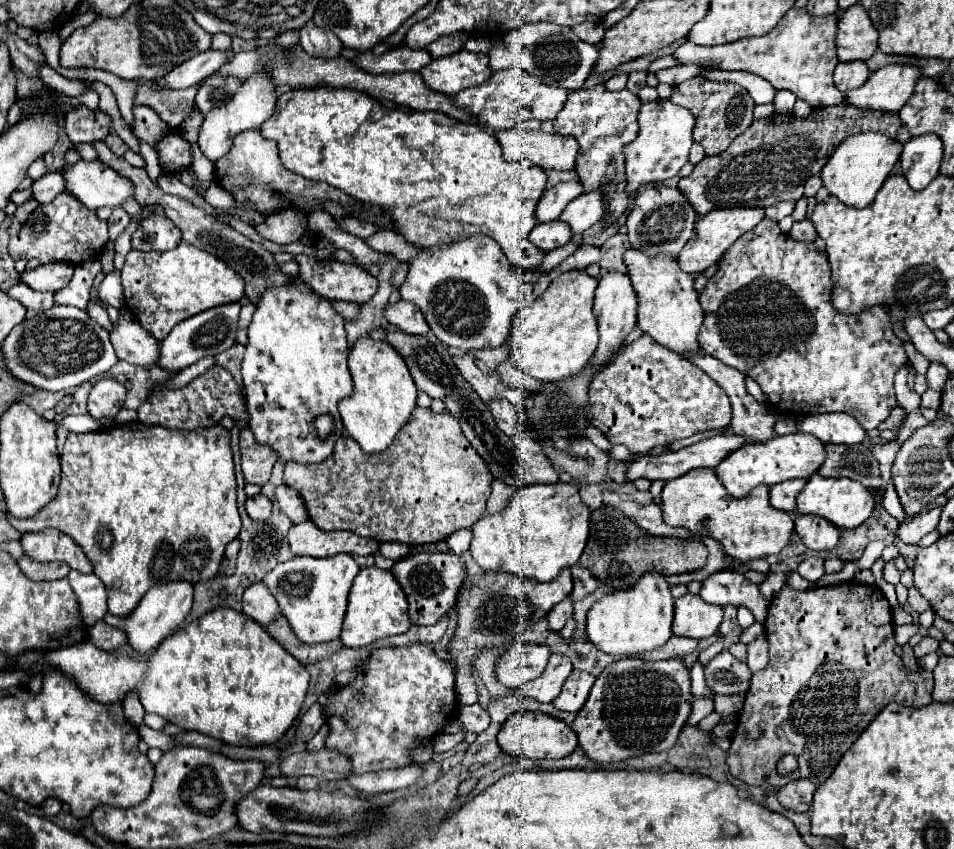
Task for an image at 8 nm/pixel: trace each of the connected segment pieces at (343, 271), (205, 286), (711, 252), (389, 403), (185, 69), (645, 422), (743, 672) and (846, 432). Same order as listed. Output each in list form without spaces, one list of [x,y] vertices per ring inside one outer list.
[[[302,253],[294,255],[294,261],[300,265],[304,281],[308,281],[312,289],[316,289],[316,293],[330,301],[364,305],[378,289],[378,281],[358,265],[348,265],[340,261],[316,265],[316,261]]]
[[[182,241],[176,249],[164,253],[140,253],[132,249],[122,267],[122,287],[126,307],[136,315],[138,323],[156,339],[170,329],[212,307],[236,303],[244,297],[244,279],[224,261]]]
[[[732,207],[732,209],[714,209],[706,215],[702,215],[692,231],[692,237],[688,239],[688,243],[684,245],[684,249],[678,255],[678,263],[680,267],[690,273],[690,275],[698,275],[704,273],[704,269],[708,269],[710,265],[718,263],[720,257],[724,255],[724,251],[746,231],[754,229],[760,221],[764,219],[764,209],[756,209],[756,207]]]
[[[368,335],[360,337],[350,347],[348,367],[352,373],[354,391],[350,397],[344,397],[338,403],[344,429],[358,445],[362,445],[366,453],[380,453],[390,445],[416,407],[418,391],[414,387],[410,369],[388,341],[374,341]]]
[[[210,49],[184,61],[184,65],[174,67],[162,79],[154,81],[154,85],[156,89],[186,89],[190,85],[200,83],[212,71],[218,71],[222,65],[224,65],[224,53]]]
[[[642,335],[600,371],[590,383],[590,423],[598,427],[612,445],[626,445],[634,453],[692,437],[708,429],[730,425],[732,407],[728,395],[702,369],[678,353],[664,349],[652,337]]]
[[[728,649],[716,655],[706,667],[706,683],[716,695],[746,695],[752,671],[746,663],[738,661]]]
[[[824,413],[824,415],[806,415],[796,423],[800,433],[812,433],[822,443],[836,445],[856,445],[862,443],[866,431],[860,423],[848,413]]]

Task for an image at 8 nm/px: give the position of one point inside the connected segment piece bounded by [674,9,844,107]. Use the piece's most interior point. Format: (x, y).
(798, 54)

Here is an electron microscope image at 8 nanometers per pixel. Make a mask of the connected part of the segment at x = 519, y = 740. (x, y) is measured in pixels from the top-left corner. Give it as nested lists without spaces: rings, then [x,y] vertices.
[[[516,711],[504,721],[498,733],[498,745],[504,753],[512,753],[528,759],[562,759],[578,747],[578,741],[576,741],[576,733],[560,719],[554,719],[540,711]]]

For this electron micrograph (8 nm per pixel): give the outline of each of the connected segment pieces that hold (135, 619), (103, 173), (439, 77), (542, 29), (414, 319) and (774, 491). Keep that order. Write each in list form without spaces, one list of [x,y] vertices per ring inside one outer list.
[[[174,581],[174,583],[168,583],[168,585],[152,587],[140,599],[140,605],[130,615],[126,615],[122,619],[114,617],[112,627],[122,629],[128,637],[130,647],[136,653],[144,655],[144,653],[156,649],[166,637],[176,633],[176,629],[180,627],[180,623],[184,623],[184,619],[188,617],[188,613],[192,609],[192,595],[194,595],[194,587],[188,585],[188,581]]]
[[[78,161],[62,169],[64,185],[70,195],[84,201],[88,209],[120,207],[124,199],[132,197],[132,187],[124,177],[100,161]]]
[[[462,49],[440,59],[432,59],[430,65],[420,69],[420,75],[430,89],[456,95],[466,87],[480,85],[492,75],[492,71],[488,67],[486,53],[470,53]]]
[[[554,23],[520,25],[504,35],[504,43],[512,53],[514,65],[520,65],[520,69],[536,75],[546,85],[564,87],[568,91],[576,91],[584,85],[598,57],[598,49],[594,45],[576,37],[570,27],[562,27]]]
[[[398,301],[394,305],[388,305],[384,315],[386,315],[388,323],[396,325],[400,331],[404,331],[408,335],[428,335],[430,333],[430,327],[428,327],[422,311],[408,301]]]
[[[806,479],[800,481],[784,481],[780,485],[774,485],[770,489],[770,505],[774,509],[786,511],[786,513],[794,513],[796,511],[796,495],[800,493],[800,489],[806,485]]]

